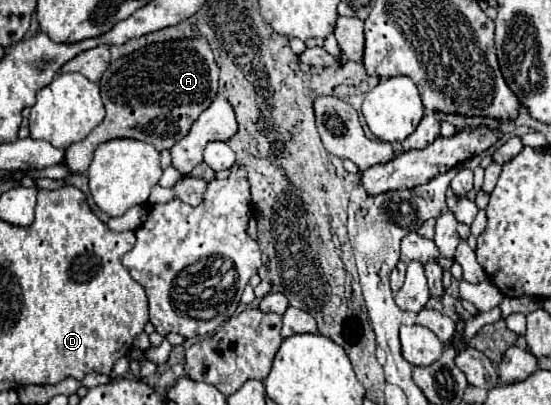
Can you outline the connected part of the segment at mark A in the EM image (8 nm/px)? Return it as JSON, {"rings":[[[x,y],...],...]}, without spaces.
{"rings":[[[202,36],[148,44],[114,60],[100,80],[106,118],[82,142],[66,148],[64,164],[72,172],[86,172],[94,148],[114,138],[134,138],[154,144],[160,152],[170,150],[190,132],[196,116],[200,116],[200,112],[204,112],[204,108],[216,98],[218,74],[220,68],[214,60],[212,48]]]}

